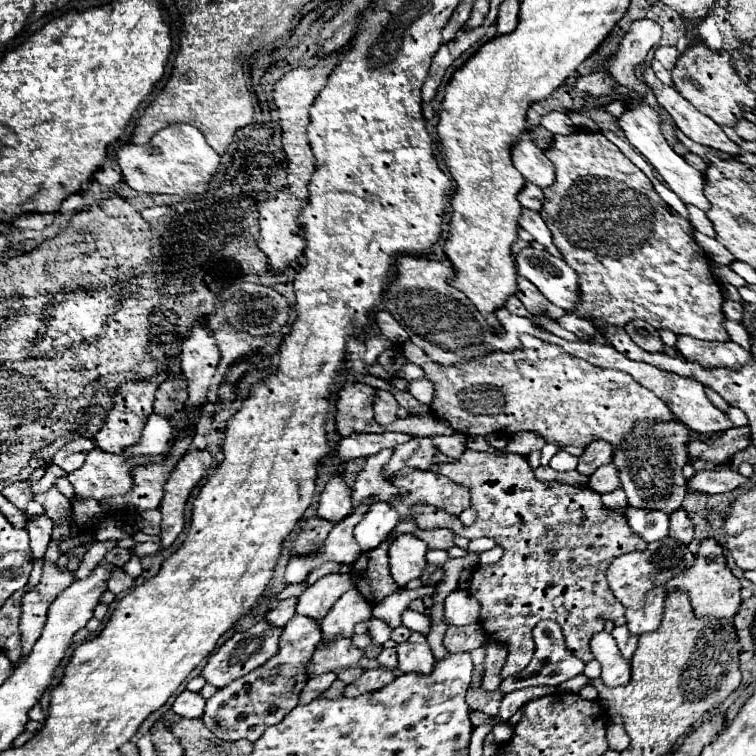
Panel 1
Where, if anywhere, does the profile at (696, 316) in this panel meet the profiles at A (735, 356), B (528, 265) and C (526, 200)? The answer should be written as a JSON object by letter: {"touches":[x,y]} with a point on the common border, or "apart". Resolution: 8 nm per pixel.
{"A":{"touches":[702,339]},"B":{"touches":[577,281]},"C":{"touches":[543,200]}}

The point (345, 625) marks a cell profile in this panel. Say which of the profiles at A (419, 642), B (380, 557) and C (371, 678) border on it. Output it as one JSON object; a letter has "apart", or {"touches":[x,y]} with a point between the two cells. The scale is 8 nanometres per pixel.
{"A":"apart","B":{"touches":[363,595]},"C":"apart"}

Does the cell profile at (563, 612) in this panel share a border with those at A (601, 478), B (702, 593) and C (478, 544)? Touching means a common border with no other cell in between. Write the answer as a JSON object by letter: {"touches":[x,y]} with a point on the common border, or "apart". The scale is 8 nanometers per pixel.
{"A":{"touches":[594,490]},"B":"apart","C":{"touches":[486,537]}}

